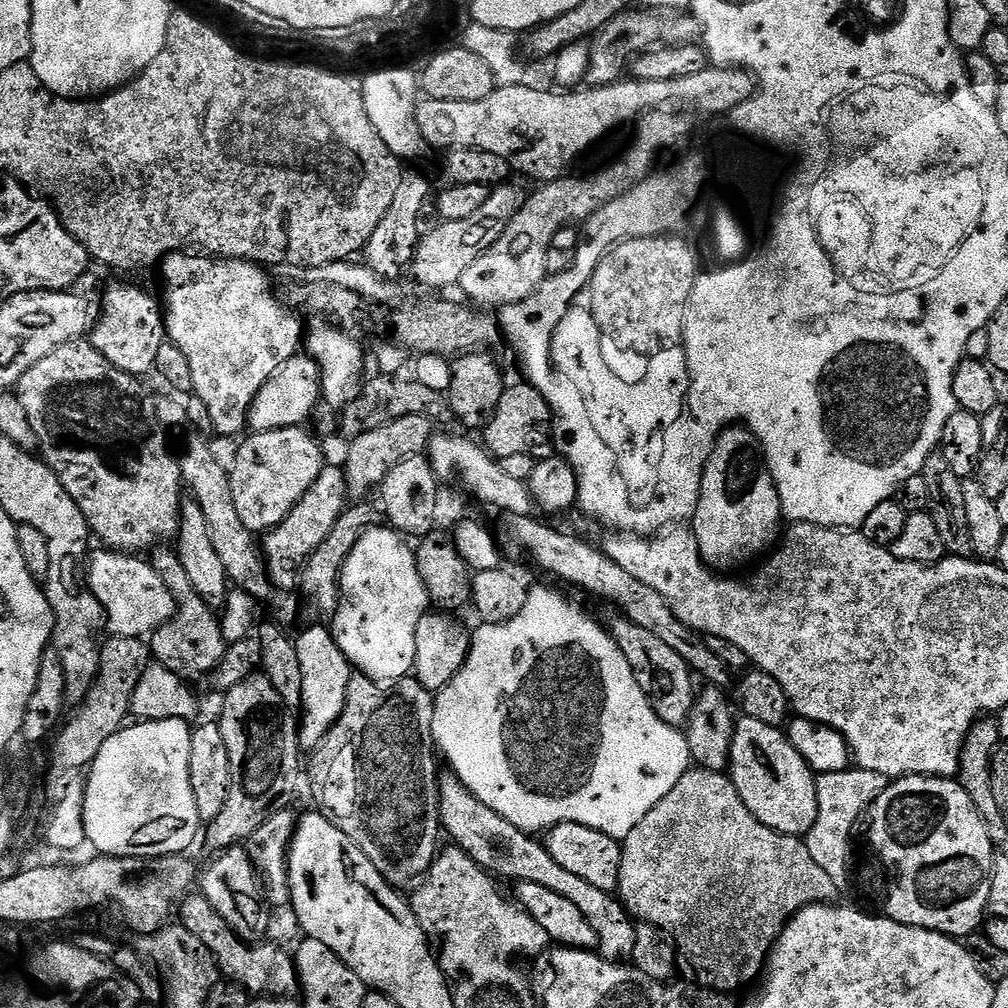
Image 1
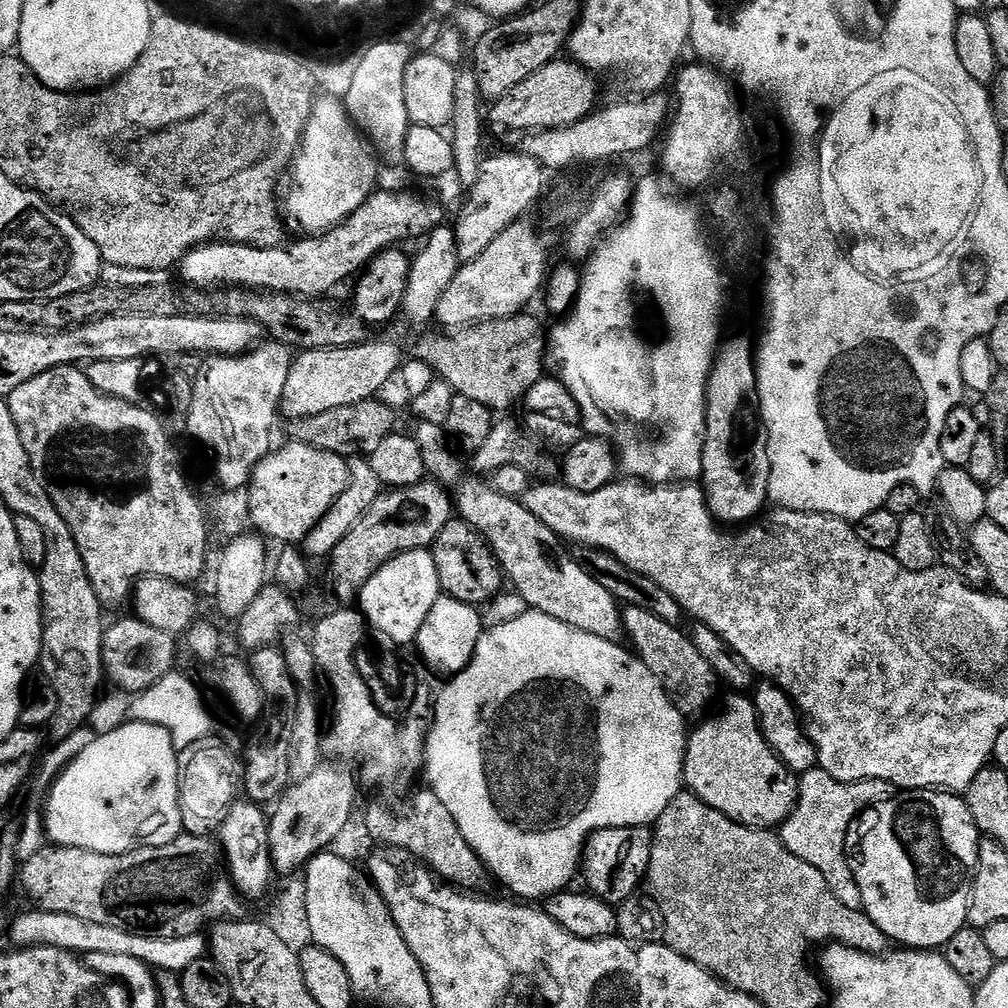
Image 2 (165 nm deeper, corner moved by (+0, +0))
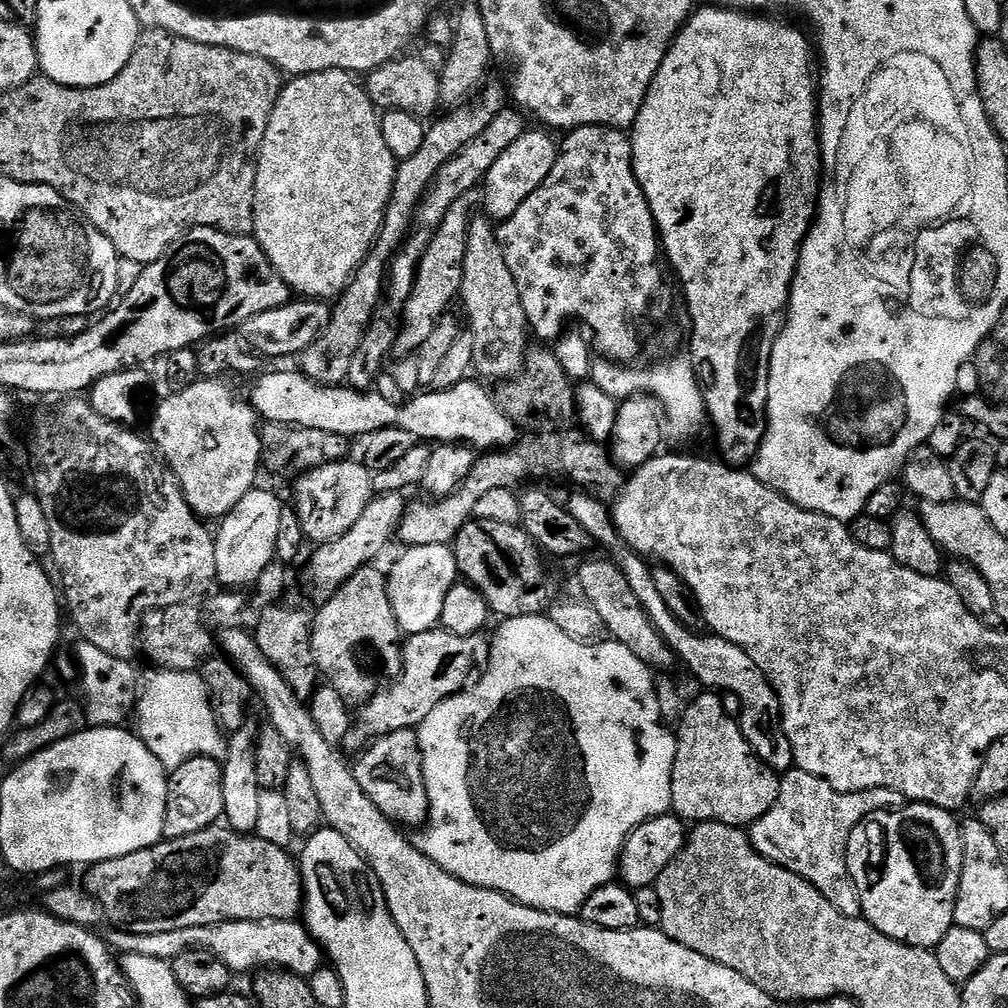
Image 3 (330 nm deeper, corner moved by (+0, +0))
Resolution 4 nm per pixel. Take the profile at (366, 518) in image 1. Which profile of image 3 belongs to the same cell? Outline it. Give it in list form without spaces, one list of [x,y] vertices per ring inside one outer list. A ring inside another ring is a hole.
[[[571,431],[528,434],[525,435],[525,440],[524,437],[517,439],[507,450],[485,451],[477,459],[474,470],[470,470],[466,482],[462,482],[462,486],[454,490],[454,494],[443,498],[423,498],[424,500],[416,500],[413,504],[411,501],[405,507],[398,529],[401,545],[409,548],[451,545],[462,526],[473,519],[474,506],[489,490],[516,490],[533,482],[542,482],[538,480],[573,480],[580,487],[577,489],[598,494],[599,499],[605,502],[615,501],[624,490],[625,469],[614,463],[611,451],[601,441],[585,438],[580,434],[572,435]]]

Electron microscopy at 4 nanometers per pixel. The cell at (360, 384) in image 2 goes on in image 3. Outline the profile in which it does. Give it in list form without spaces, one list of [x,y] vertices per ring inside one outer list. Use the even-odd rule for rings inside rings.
[[[479,191],[467,192],[450,206],[446,218],[442,218],[442,226],[434,234],[430,246],[420,259],[418,274],[414,280],[414,290],[410,292],[410,298],[404,304],[404,328],[396,334],[396,346],[394,349],[397,357],[403,358],[419,352],[422,342],[434,334],[434,326],[449,311],[452,303],[457,303],[460,295],[460,287],[463,280],[463,258],[466,256],[467,231],[470,230],[474,213],[481,207],[482,196]]]

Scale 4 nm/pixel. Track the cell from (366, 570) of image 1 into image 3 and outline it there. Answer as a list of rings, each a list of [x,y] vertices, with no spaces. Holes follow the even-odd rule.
[[[449,545],[405,547],[400,561],[387,573],[390,590],[390,606],[394,606],[394,618],[398,618],[401,633],[413,636],[440,624],[442,606],[446,594],[458,582],[456,556]]]

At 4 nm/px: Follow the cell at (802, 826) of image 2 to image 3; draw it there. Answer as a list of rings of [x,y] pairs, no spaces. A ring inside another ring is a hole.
[[[793,767],[792,771],[780,776],[778,802],[774,802],[774,806],[770,806],[770,810],[766,810],[766,814],[762,814],[762,818],[758,818],[750,826],[752,845],[758,850],[758,854],[762,854],[762,858],[806,878],[806,882],[813,884],[831,904],[838,906],[842,914],[860,916],[858,890],[850,878],[850,870],[846,862],[850,834],[854,826],[858,826],[858,822],[867,820],[870,813],[895,810],[904,807],[905,803],[901,792],[889,788],[875,788],[865,792],[839,792],[830,786],[830,782],[814,774],[806,774],[806,770]]]

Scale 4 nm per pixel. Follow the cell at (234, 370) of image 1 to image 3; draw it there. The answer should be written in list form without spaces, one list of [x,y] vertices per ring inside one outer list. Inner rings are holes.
[[[200,378],[196,384],[190,386],[189,389],[181,392],[172,392],[169,400],[164,400],[156,408],[156,417],[152,420],[152,436],[154,448],[157,453],[160,452],[163,463],[176,475],[176,481],[180,483],[180,488],[184,491],[186,502],[196,511],[197,516],[208,522],[216,522],[228,515],[234,510],[234,506],[238,506],[238,502],[242,502],[242,498],[246,498],[246,494],[257,487],[258,480],[256,475],[262,472],[262,424],[256,415],[256,409],[252,407],[247,399],[244,400],[240,396],[236,396],[236,392],[228,384],[223,384],[223,379],[203,379]]]

